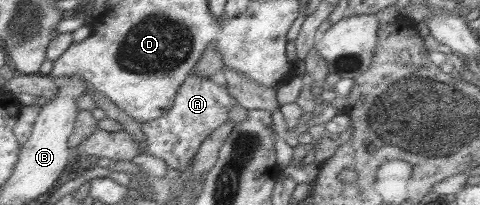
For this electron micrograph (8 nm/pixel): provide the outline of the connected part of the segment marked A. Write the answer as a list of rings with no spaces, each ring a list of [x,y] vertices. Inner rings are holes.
[[[190,74],[178,86],[172,107],[166,115],[141,124],[144,153],[158,157],[168,167],[182,172],[190,164],[207,135],[228,120],[228,110],[235,104],[227,87],[210,78]]]

